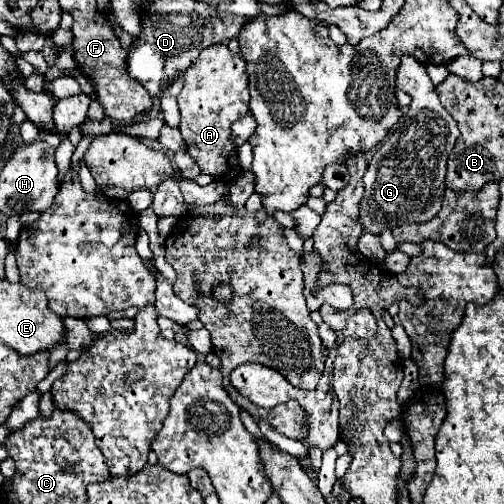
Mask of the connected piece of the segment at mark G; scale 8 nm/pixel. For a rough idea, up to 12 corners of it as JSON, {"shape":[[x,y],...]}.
{"shape":[[403,54],[411,110],[373,154],[359,222],[381,236],[441,210],[459,128]]}

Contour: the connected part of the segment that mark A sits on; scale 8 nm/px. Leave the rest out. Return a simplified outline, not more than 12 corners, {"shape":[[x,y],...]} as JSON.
{"shape":[[205,48],[177,96],[187,152],[231,184],[231,124],[249,112],[245,60]]}

